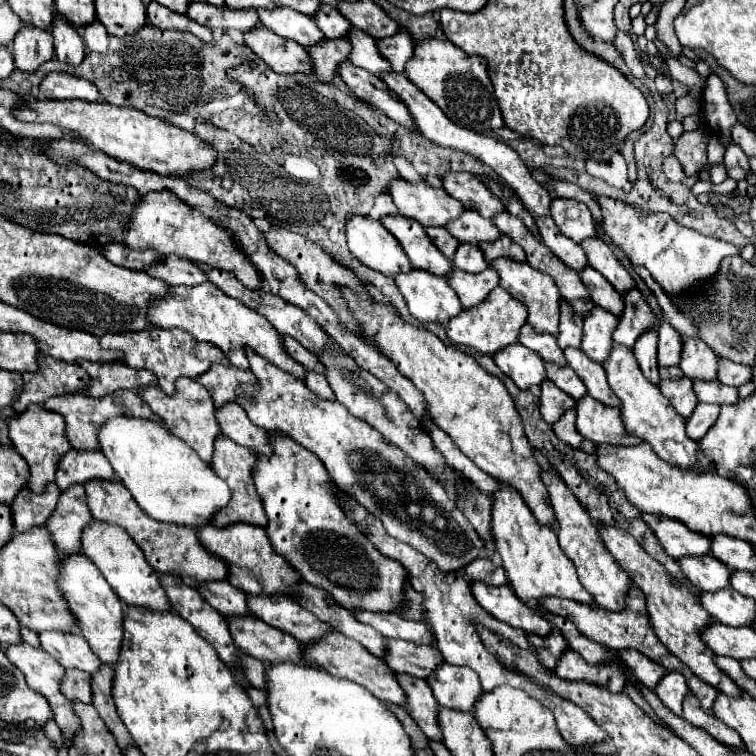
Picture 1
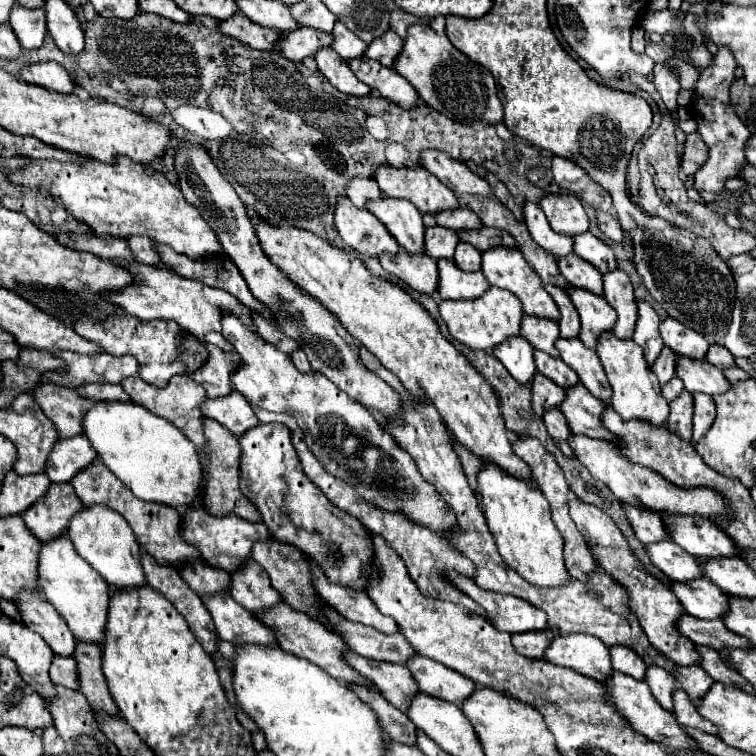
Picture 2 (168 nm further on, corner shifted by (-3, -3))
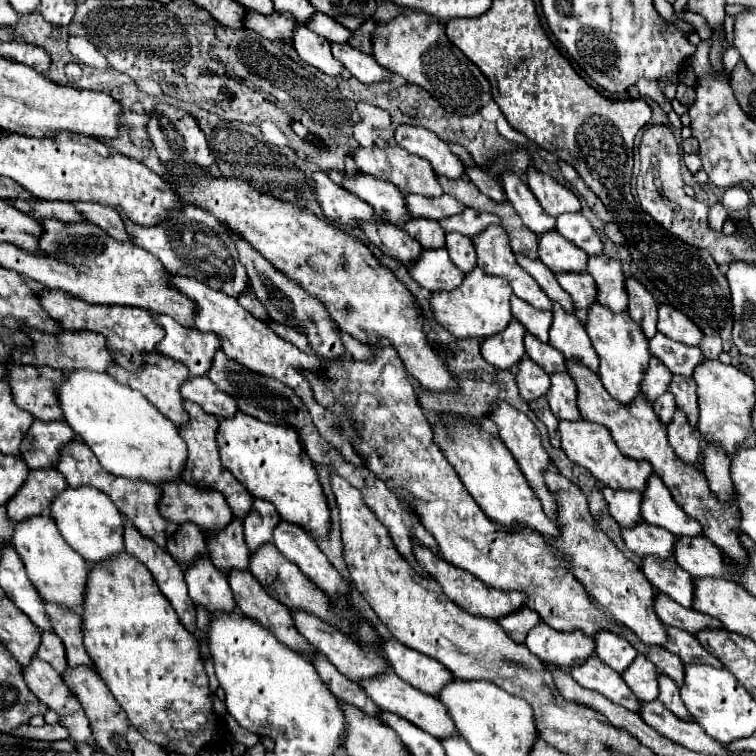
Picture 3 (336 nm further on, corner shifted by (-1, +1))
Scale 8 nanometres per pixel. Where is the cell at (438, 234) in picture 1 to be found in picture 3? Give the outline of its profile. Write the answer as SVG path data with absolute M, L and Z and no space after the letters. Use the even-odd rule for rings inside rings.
M412 218L412 224L404 228L414 240L422 244L426 250L436 250L446 246L446 232L436 220L424 220L424 218Z

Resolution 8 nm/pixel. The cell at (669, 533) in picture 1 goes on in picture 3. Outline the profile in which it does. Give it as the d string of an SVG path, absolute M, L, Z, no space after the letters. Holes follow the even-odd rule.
M604 488L604 498L610 506L612 518L622 528L636 528L642 522L642 494L640 492L612 492Z

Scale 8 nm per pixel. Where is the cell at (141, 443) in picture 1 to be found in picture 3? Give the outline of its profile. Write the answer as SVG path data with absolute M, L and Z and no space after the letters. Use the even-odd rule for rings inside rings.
M76 370L58 390L60 408L70 428L96 454L100 466L128 480L142 480L156 486L178 480L188 460L188 448L178 428L158 412L140 392L118 384L108 374Z

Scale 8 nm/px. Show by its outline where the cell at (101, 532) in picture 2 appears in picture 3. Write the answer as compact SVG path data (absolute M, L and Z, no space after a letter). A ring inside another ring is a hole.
M82 486L80 490L66 488L64 492L60 492L60 496L56 496L52 502L52 518L58 524L64 540L88 564L100 564L124 552L124 518L112 504L112 500L96 488Z

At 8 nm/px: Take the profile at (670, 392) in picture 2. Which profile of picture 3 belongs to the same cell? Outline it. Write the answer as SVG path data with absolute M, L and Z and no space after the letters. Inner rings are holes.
M672 392L662 394L660 400L656 398L656 402L654 402L654 412L660 416L660 420L662 420L664 424L668 424L668 420L672 418L672 412L674 412L674 410L676 410L676 400L674 400Z

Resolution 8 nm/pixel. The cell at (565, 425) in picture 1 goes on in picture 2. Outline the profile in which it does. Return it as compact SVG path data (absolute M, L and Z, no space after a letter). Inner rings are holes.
M550 408L542 418L544 418L546 428L548 428L548 434L552 436L552 440L556 442L556 446L562 450L564 456L572 458L572 456L574 456L574 450L568 446L570 428L568 428L568 424L566 424L564 414L562 414L558 408Z

